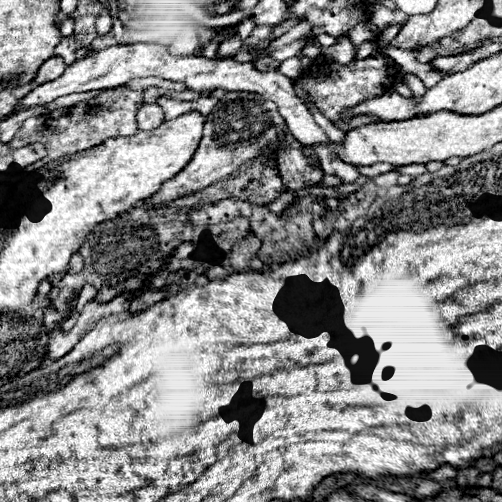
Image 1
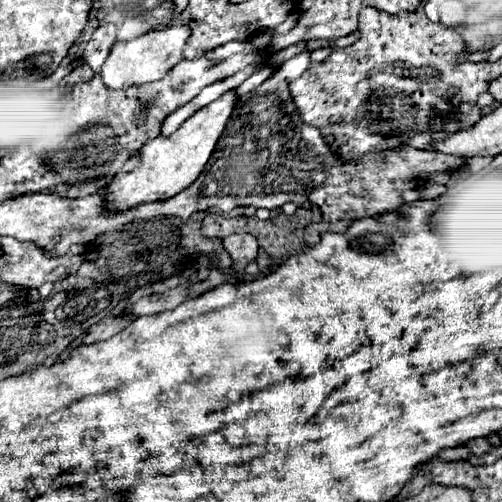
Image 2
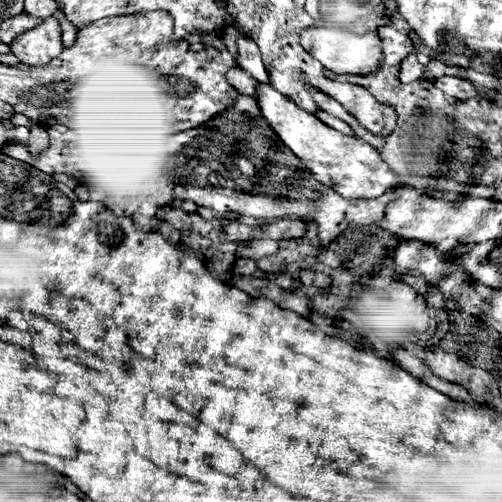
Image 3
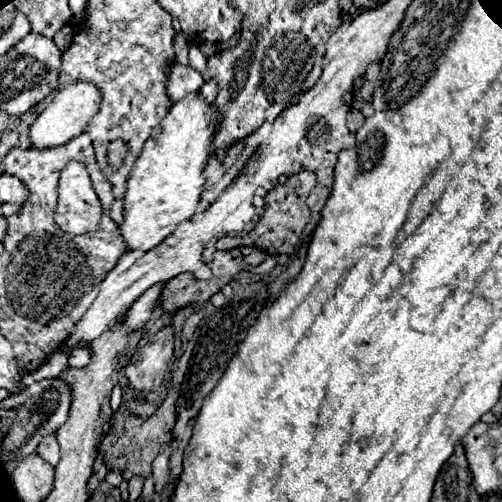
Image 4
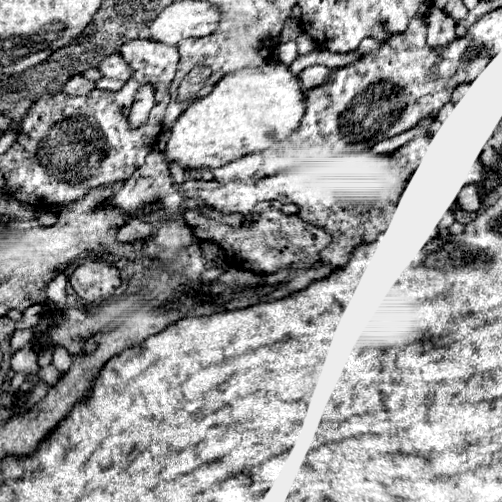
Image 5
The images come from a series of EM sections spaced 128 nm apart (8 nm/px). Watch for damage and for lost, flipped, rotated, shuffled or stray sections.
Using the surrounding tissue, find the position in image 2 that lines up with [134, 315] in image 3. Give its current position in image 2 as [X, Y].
[362, 321]

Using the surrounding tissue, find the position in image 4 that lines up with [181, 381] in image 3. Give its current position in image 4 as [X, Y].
[371, 329]

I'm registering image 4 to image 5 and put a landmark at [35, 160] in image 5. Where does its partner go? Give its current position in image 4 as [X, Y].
[17, 312]

